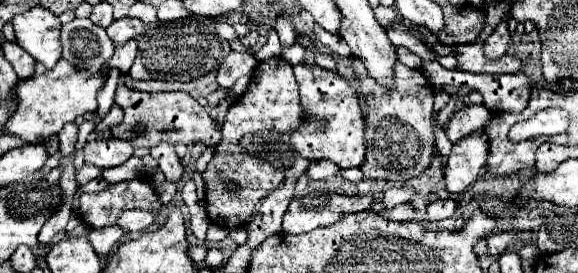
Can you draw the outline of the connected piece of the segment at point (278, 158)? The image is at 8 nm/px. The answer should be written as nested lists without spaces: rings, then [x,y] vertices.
[[[270,129],[256,135],[242,135],[238,143],[248,155],[272,163],[286,175],[286,181],[296,183],[306,173],[310,161],[302,155],[296,155],[296,149],[290,143],[290,135],[292,131],[278,133]]]

